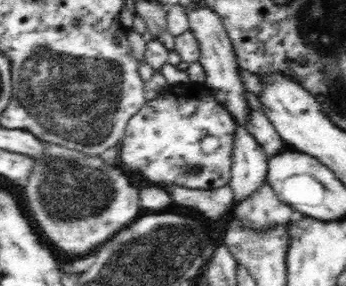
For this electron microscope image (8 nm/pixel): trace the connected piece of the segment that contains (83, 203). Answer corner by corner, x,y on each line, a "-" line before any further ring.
46,143
43,155
31,159
35,165
24,190
28,210
40,234
64,254
74,258
88,256
140,217
142,206
138,188
130,184
130,178
122,174
122,170
108,166
103,156
90,156

